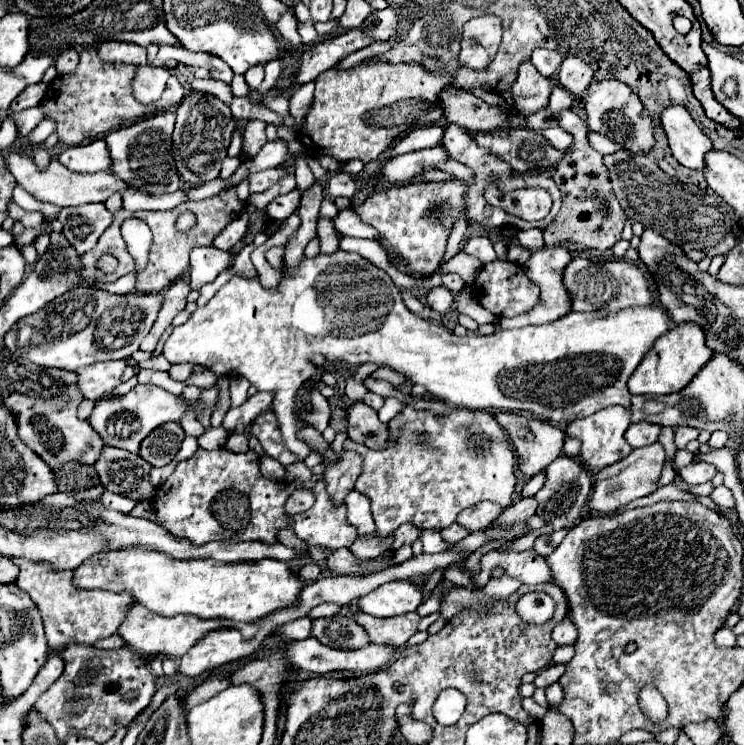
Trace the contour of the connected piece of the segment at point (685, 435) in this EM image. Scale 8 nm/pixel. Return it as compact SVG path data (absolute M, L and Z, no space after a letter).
M678 426L678 428L676 428L676 438L674 438L676 448L684 448L684 446L688 444L688 440L696 440L698 434L700 434L698 428L692 428L692 426Z

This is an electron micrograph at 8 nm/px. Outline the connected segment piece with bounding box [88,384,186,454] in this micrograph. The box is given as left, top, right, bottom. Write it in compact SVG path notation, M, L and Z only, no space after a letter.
M138 384L124 396L104 398L104 400L96 402L96 408L88 418L88 424L92 424L92 428L102 436L106 446L124 448L128 452L138 454L140 442L146 438L146 434L150 434L152 428L156 428L158 424L178 422L184 408L186 408L186 402L182 400L182 396L174 396L158 386Z

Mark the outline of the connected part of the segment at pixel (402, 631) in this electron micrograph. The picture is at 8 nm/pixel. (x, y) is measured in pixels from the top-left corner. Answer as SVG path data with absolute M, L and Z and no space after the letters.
M350 606L340 608L342 616L348 616L356 620L370 636L372 644L386 644L396 651L406 644L410 638L410 632L414 634L420 624L420 614L418 612L408 612L408 616L392 616L392 618L374 618L364 612L352 612Z

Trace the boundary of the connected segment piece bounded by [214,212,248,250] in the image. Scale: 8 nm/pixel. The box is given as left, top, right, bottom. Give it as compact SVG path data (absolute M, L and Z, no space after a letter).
M242 212L236 220L232 220L232 222L216 236L214 246L216 246L216 248L222 248L222 250L232 248L232 246L244 236L246 224L248 224L248 212Z

